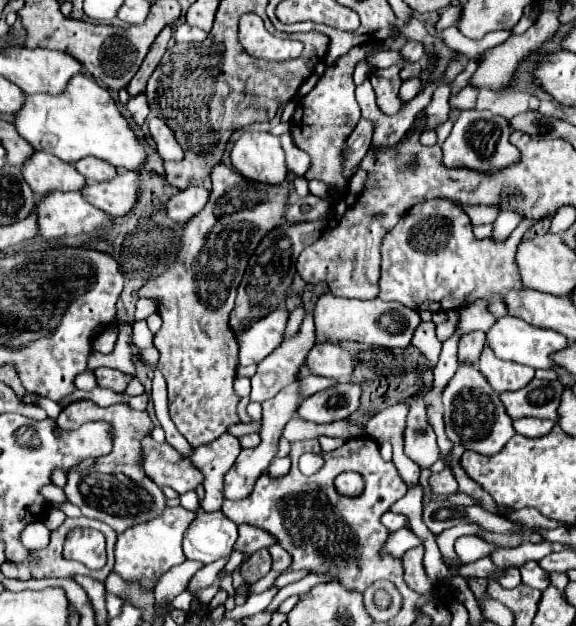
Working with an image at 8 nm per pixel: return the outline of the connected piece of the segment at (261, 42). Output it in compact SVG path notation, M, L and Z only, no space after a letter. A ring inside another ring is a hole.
M258 16L240 18L238 42L250 56L264 58L264 60L284 62L284 60L294 60L302 54L302 42L274 38L272 34L268 34L262 18L258 18Z

